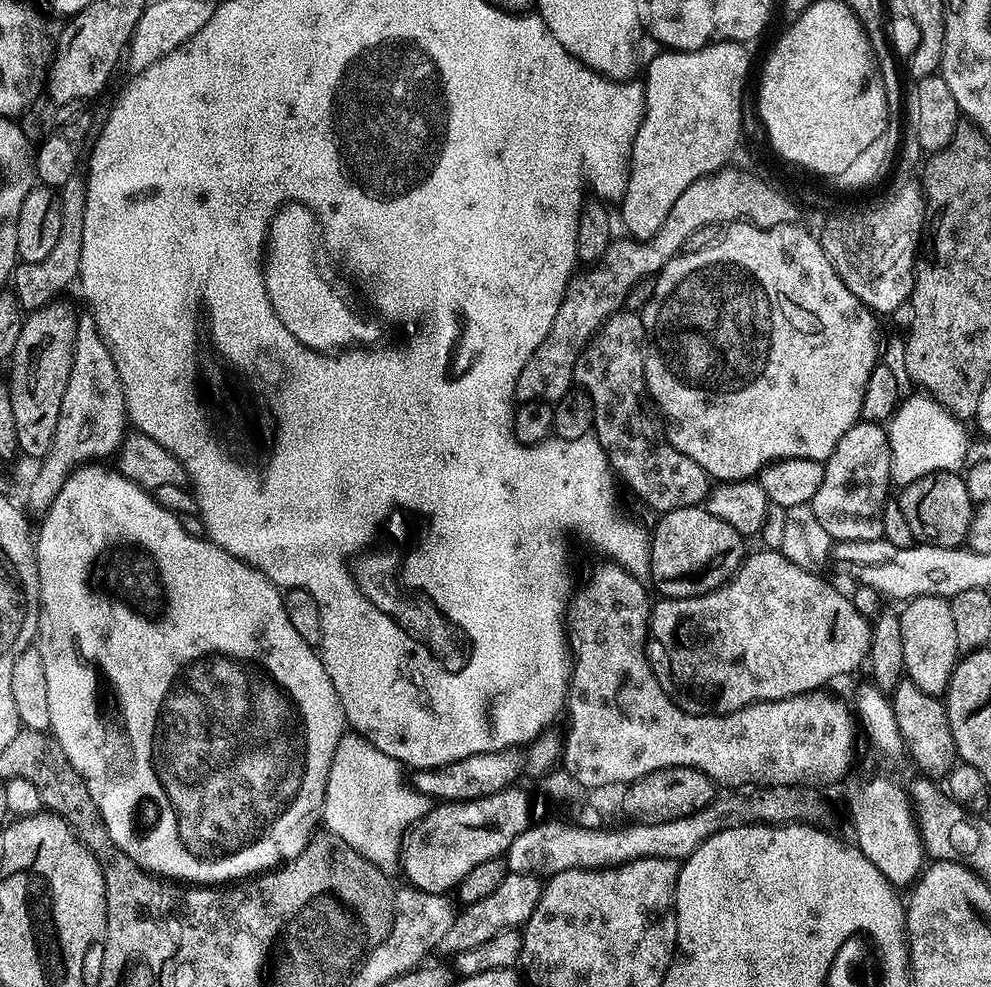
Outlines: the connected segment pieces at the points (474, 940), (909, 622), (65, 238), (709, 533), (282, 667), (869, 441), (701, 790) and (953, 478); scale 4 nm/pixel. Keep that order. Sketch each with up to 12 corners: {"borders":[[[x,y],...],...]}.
{"borders":[[[509,871],[494,894],[457,911],[439,951],[465,952],[527,924],[535,875]],[[951,599],[903,608],[904,676],[943,697],[961,655]],[[62,192],[58,242],[12,269],[25,313],[73,287],[82,262],[84,192]],[[707,507],[663,513],[650,581],[688,600],[728,583],[745,537]],[[119,470],[35,537],[50,732],[110,838],[240,882],[346,735],[257,568]],[[858,422],[811,500],[833,541],[880,540],[887,431]],[[696,768],[654,770],[627,785],[634,824],[686,818],[714,799]],[[960,472],[899,492],[917,541],[958,548],[974,505]]]}

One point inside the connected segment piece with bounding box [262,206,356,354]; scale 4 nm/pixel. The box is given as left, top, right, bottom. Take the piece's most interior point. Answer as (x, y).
(300, 294)

